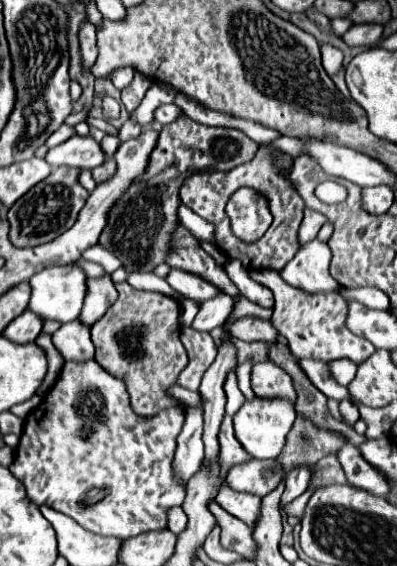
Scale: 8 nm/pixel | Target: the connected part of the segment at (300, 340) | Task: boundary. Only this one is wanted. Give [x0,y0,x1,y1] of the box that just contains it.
[249,269,375,363]

